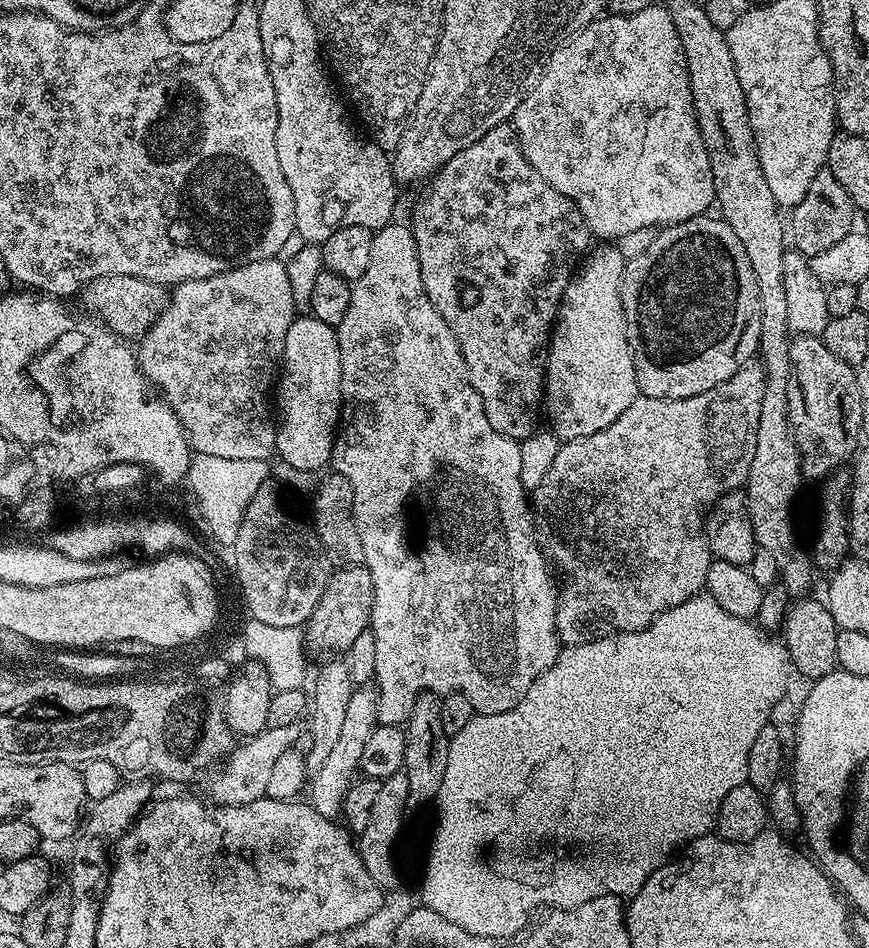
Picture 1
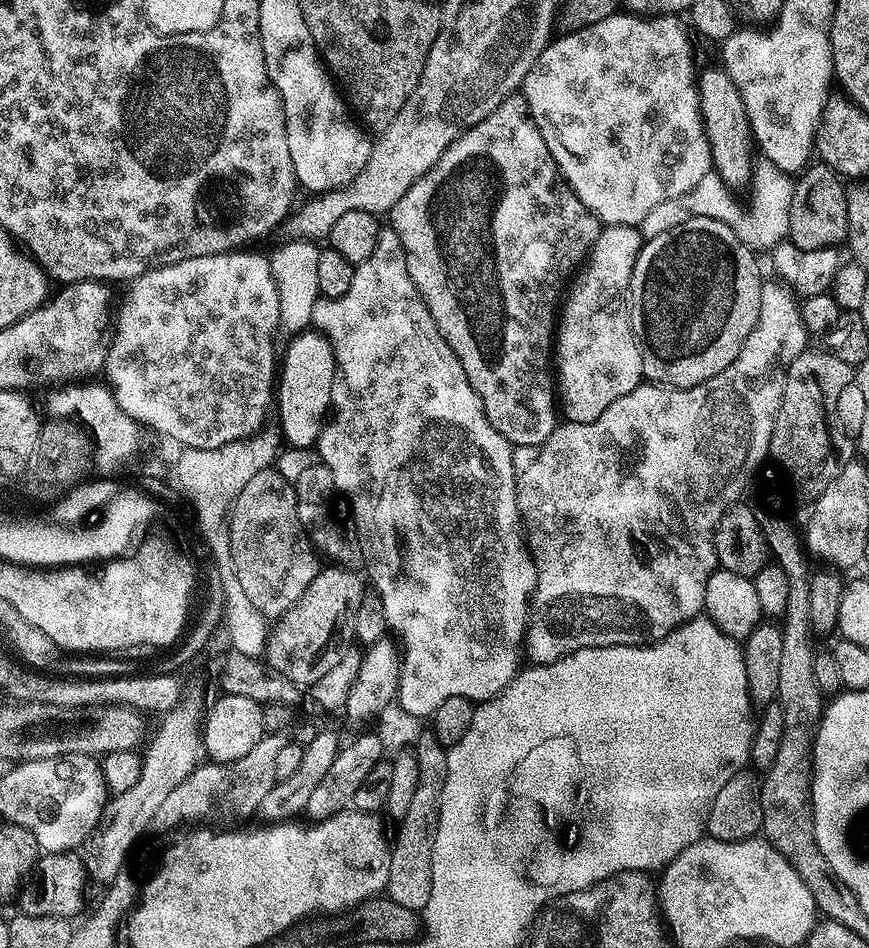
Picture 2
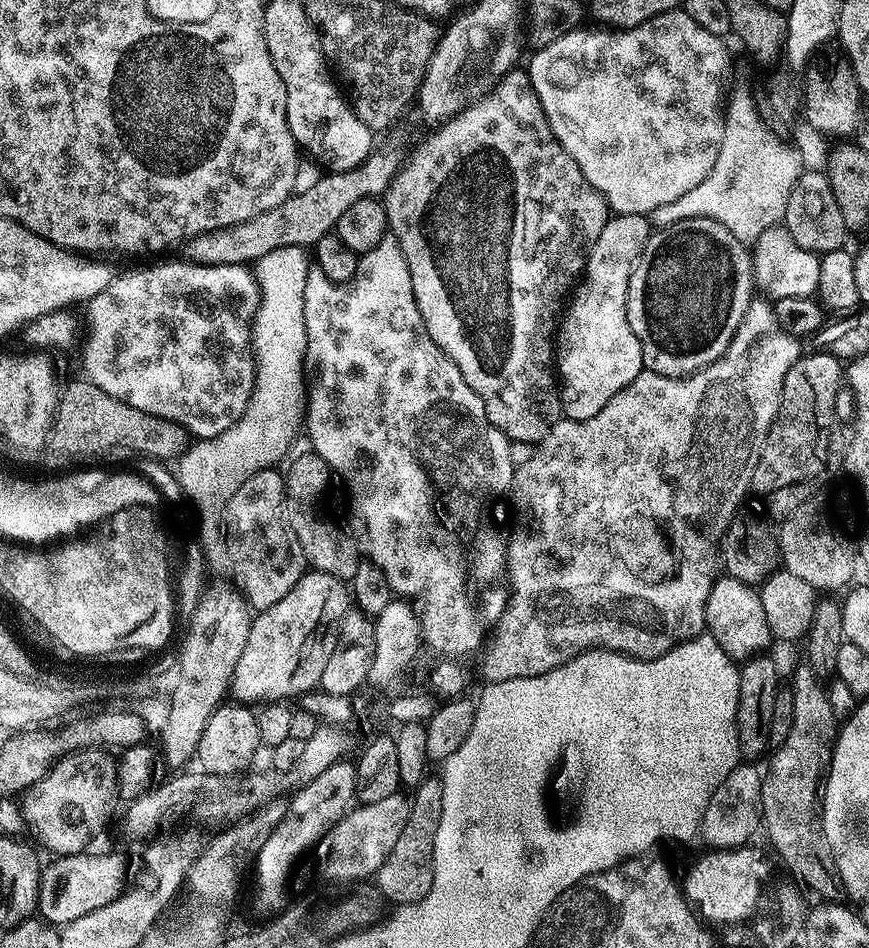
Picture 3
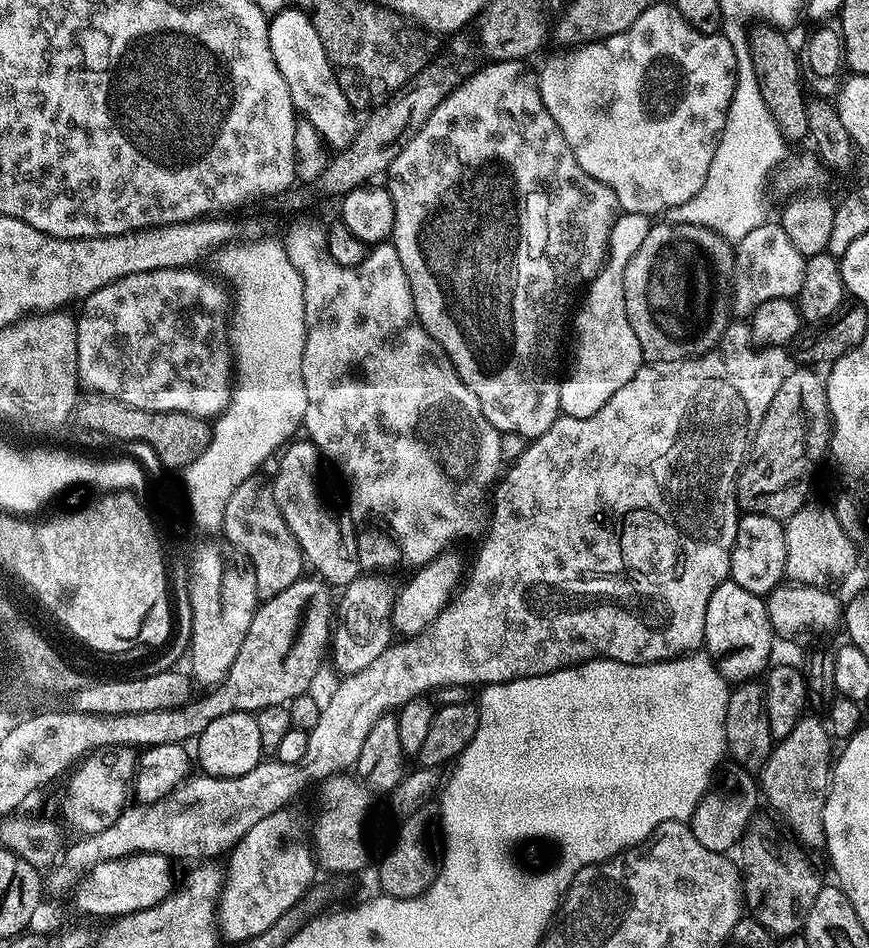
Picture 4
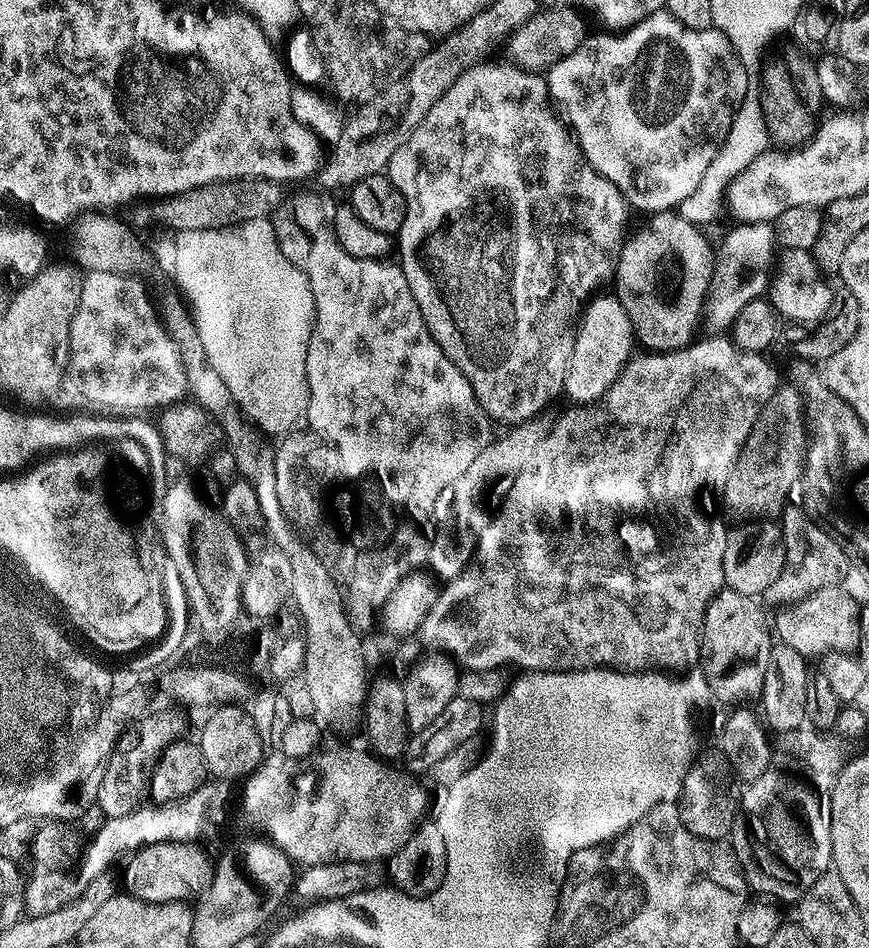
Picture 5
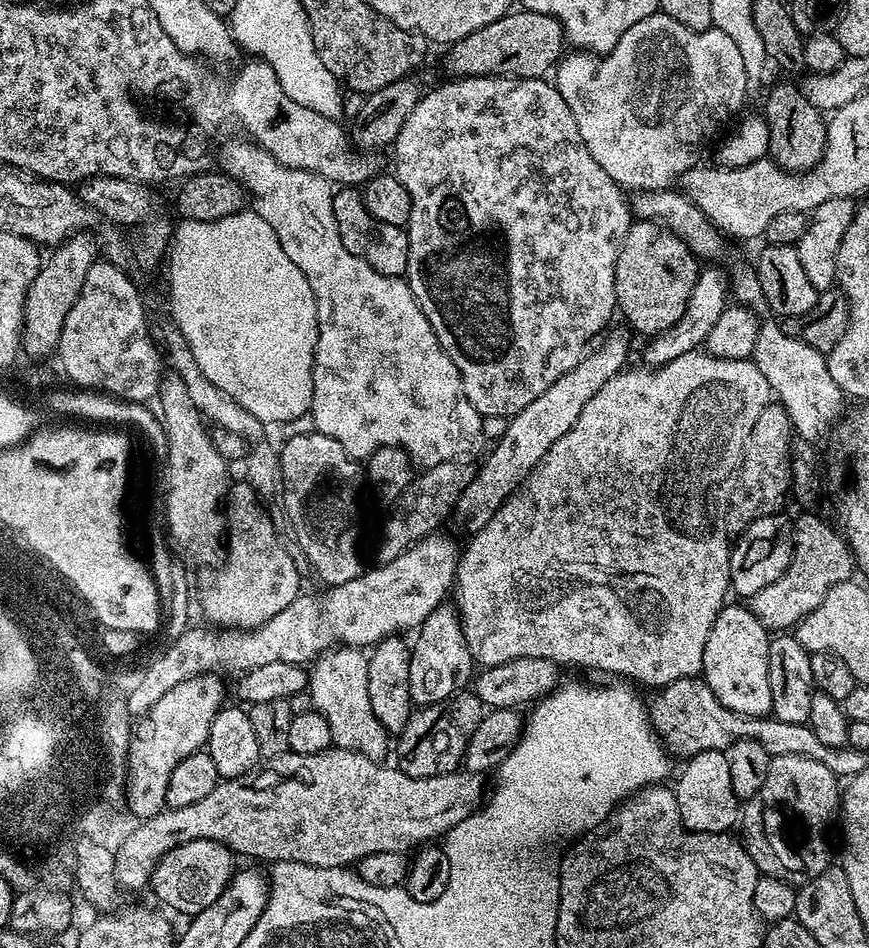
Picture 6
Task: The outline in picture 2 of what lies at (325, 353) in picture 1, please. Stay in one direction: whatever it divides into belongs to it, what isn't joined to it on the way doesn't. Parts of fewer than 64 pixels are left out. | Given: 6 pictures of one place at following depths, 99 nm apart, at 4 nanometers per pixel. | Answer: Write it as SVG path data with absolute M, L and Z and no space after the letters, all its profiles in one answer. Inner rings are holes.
M301 330L291 337L288 349L283 349L282 363L278 368L278 391L274 400L280 403L280 428L278 432L284 436L296 448L308 448L317 443L320 439L320 432L324 429L326 421L330 416L332 408L332 387L338 383L338 373L336 371L336 355L332 349L332 344L324 337L322 332L317 330Z

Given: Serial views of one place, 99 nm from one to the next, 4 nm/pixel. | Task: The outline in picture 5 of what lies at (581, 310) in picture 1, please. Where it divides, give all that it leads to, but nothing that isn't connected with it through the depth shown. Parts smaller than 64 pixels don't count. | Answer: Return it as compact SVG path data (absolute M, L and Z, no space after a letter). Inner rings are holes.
M614 294L600 295L593 295L587 301L576 329L574 350L570 354L570 362L564 375L563 395L569 396L571 403L576 406L588 406L604 397L634 355L632 323L622 302Z

